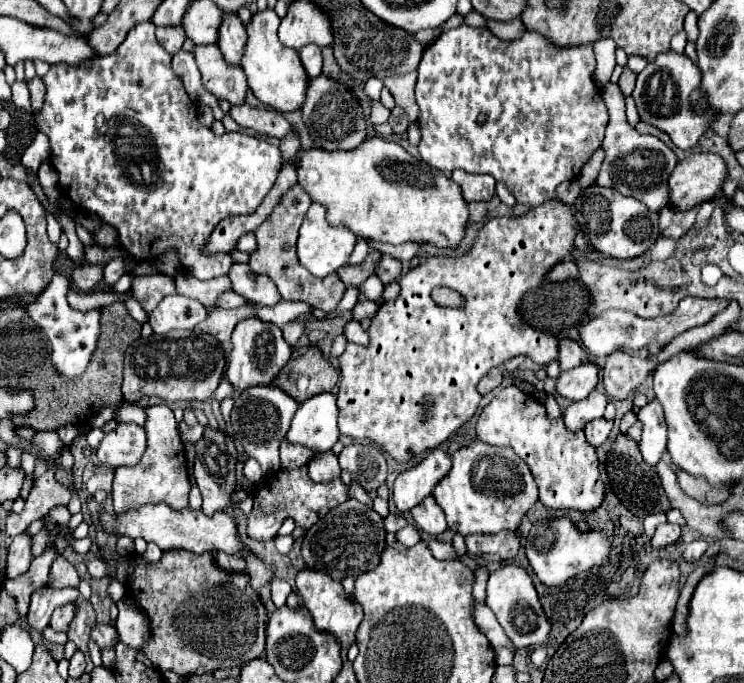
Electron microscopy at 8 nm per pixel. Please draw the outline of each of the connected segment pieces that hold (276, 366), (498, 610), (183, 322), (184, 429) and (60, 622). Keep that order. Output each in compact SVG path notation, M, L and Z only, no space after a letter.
M247 318L235 326L231 340L233 350L227 362L227 380L231 382L233 390L239 394L245 392L245 388L253 386L275 386L273 382L281 374L285 362L289 362L291 358L291 348L285 342L281 328L277 328L271 322L263 322L259 318Z
M503 564L495 572L491 572L489 582L487 582L485 604L493 610L493 614L497 616L499 624L503 626L505 634L509 636L509 640L513 642L515 648L533 648L547 640L551 626L539 604L533 580L523 568L519 568L515 564Z
M181 294L165 296L153 314L149 316L149 324L153 326L153 332L167 334L175 328L195 328L207 318L207 310L201 302L189 300Z
M181 420L179 422L179 430L181 430L181 438L184 443L195 443L201 436L203 436L203 430L205 430L205 426L201 426L201 424L197 424L197 426L187 426L185 424L185 420Z
M65 604L65 606L61 606L61 608L57 608L57 610L53 612L49 626L51 626L53 630L57 630L57 632L67 632L69 622L73 620L73 616L75 616L73 604Z

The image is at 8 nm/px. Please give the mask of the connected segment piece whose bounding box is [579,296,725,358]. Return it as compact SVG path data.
M687 296L679 302L679 306L673 314L657 318L657 320L643 320L643 318L635 316L633 312L625 312L625 310L607 310L607 312L591 318L587 324L581 324L579 338L581 338L583 346L597 358L605 358L615 350L639 350L639 348L647 346L651 340L657 340L661 346L665 346L673 336L677 336L693 326L707 324L723 308L725 308L725 300L703 300L703 298Z

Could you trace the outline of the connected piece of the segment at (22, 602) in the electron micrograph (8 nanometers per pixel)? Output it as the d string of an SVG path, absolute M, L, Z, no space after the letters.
M57 548L46 550L33 560L33 564L29 566L27 572L23 572L21 576L13 578L13 580L5 580L3 588L9 596L13 596L17 600L17 610L19 610L19 618L27 616L29 610L29 600L31 594L43 586L47 586L47 578L49 578L49 568L51 562L57 558Z

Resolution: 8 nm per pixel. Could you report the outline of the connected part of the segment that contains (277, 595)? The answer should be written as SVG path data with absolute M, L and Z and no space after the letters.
M275 578L275 580L271 582L271 600L273 600L273 604L275 604L277 608L285 606L285 600L287 600L289 594L291 594L291 586L289 586L287 580Z

